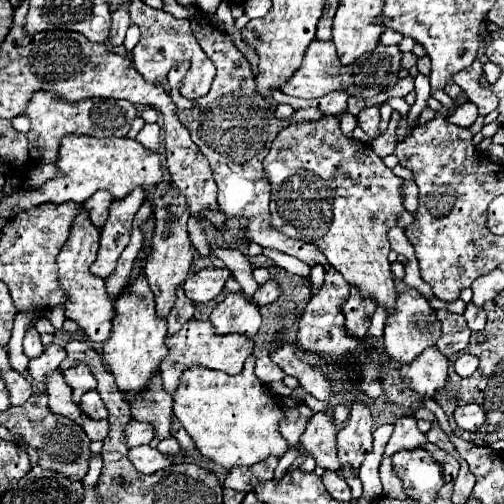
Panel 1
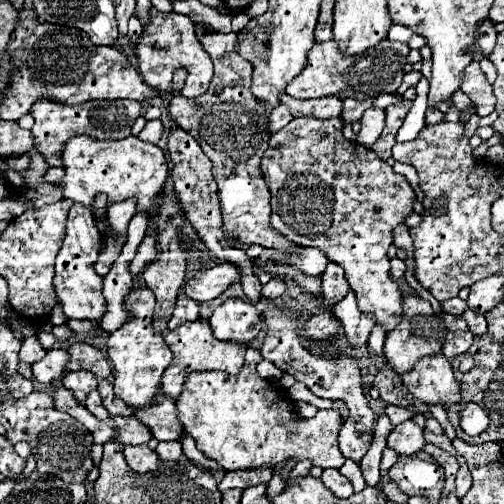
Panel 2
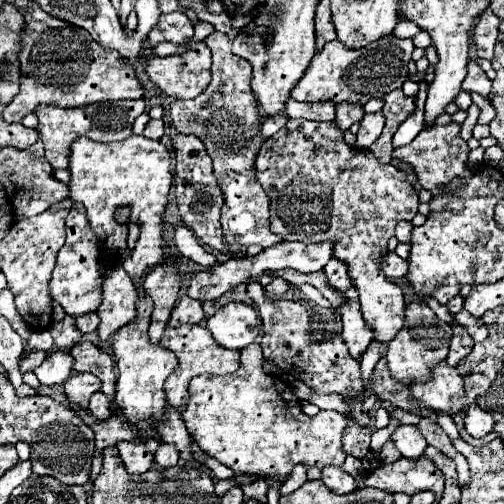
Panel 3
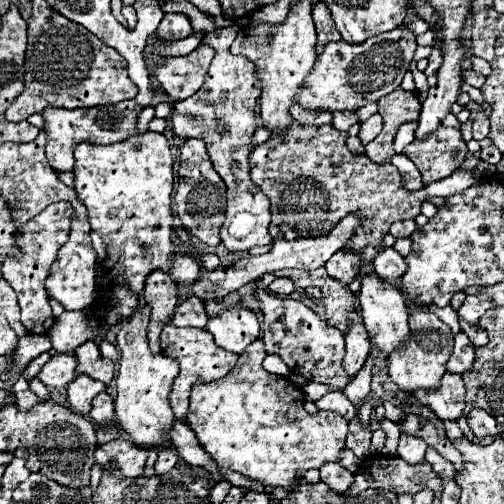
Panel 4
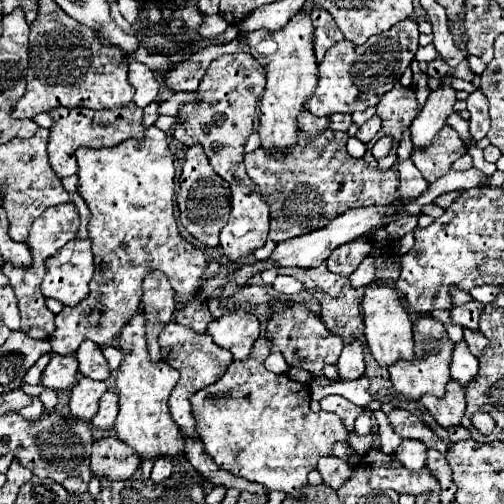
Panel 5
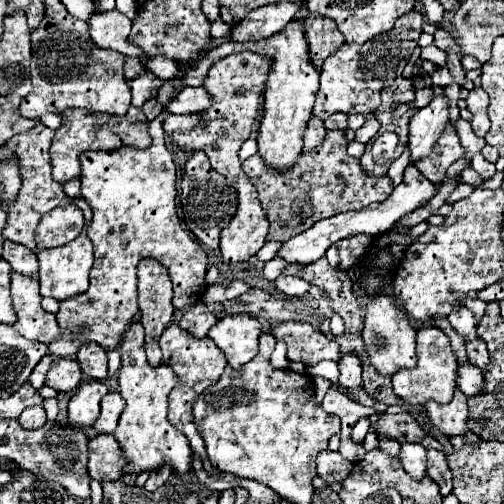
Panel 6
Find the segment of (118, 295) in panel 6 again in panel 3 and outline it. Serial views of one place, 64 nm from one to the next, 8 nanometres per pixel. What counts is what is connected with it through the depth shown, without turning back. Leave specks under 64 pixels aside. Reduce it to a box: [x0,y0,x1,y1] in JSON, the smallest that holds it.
[50,134,172,350]

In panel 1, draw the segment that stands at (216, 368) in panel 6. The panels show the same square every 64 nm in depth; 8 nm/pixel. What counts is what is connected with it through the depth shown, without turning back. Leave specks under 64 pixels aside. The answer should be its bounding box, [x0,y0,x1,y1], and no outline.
[160,320,254,394]

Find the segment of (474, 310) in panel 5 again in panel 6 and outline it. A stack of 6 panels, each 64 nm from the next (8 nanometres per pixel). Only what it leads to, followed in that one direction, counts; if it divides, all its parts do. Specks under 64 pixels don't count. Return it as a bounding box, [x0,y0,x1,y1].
[448,306,476,342]

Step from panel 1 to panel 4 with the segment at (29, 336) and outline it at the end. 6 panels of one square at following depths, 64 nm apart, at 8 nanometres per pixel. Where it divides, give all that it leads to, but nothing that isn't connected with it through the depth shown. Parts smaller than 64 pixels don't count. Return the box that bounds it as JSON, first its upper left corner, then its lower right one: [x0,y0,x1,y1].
[22,352,50,380]

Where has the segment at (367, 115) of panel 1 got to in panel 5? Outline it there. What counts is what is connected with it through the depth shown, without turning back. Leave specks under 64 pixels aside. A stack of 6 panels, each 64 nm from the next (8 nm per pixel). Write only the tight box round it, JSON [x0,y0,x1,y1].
[356,116,380,144]

